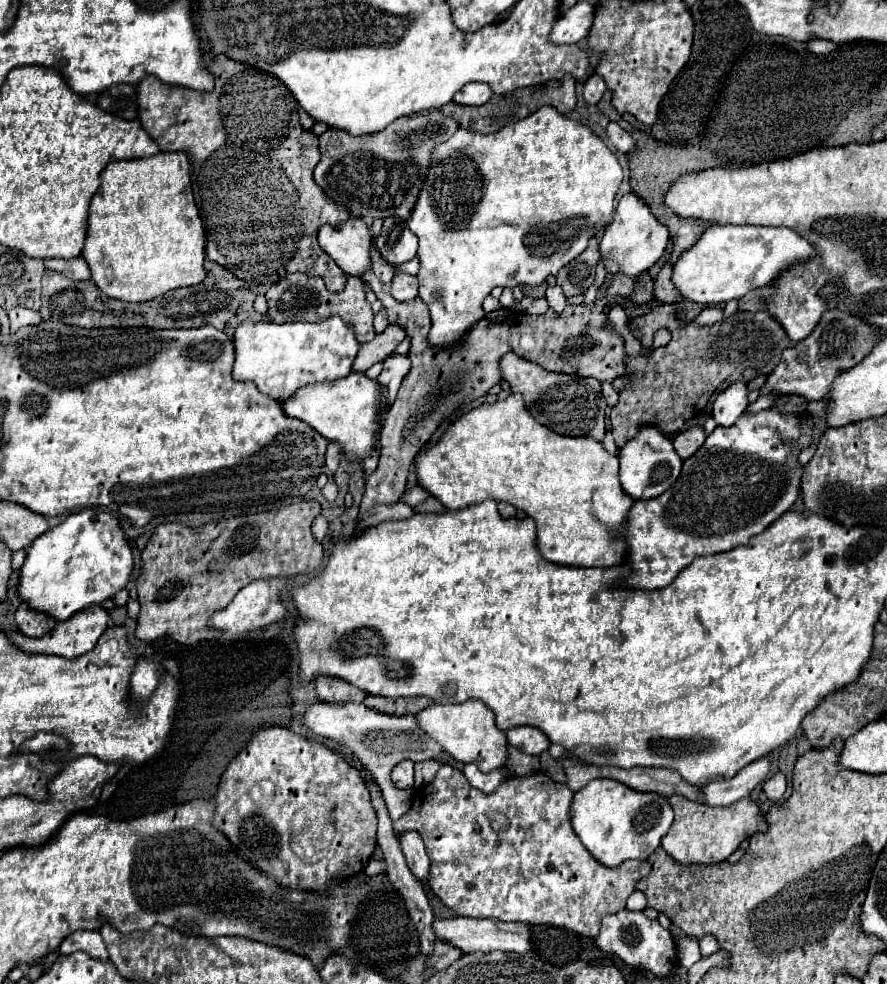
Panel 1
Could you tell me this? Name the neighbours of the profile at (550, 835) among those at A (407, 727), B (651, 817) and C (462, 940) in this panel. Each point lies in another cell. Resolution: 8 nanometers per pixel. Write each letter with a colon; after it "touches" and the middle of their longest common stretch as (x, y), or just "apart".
A: touches (409, 807)
B: touches (587, 848)
C: touches (493, 918)

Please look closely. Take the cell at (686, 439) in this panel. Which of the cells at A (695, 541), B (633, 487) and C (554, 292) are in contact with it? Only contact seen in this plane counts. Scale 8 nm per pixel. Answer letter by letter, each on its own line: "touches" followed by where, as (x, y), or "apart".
A: touches (697, 449)
B: touches (675, 449)
C: apart

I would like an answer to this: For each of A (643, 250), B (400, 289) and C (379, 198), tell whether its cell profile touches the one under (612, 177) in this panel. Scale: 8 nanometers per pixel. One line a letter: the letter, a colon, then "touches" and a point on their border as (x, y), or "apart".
A: touches (611, 219)
B: touches (418, 284)
C: touches (429, 169)

